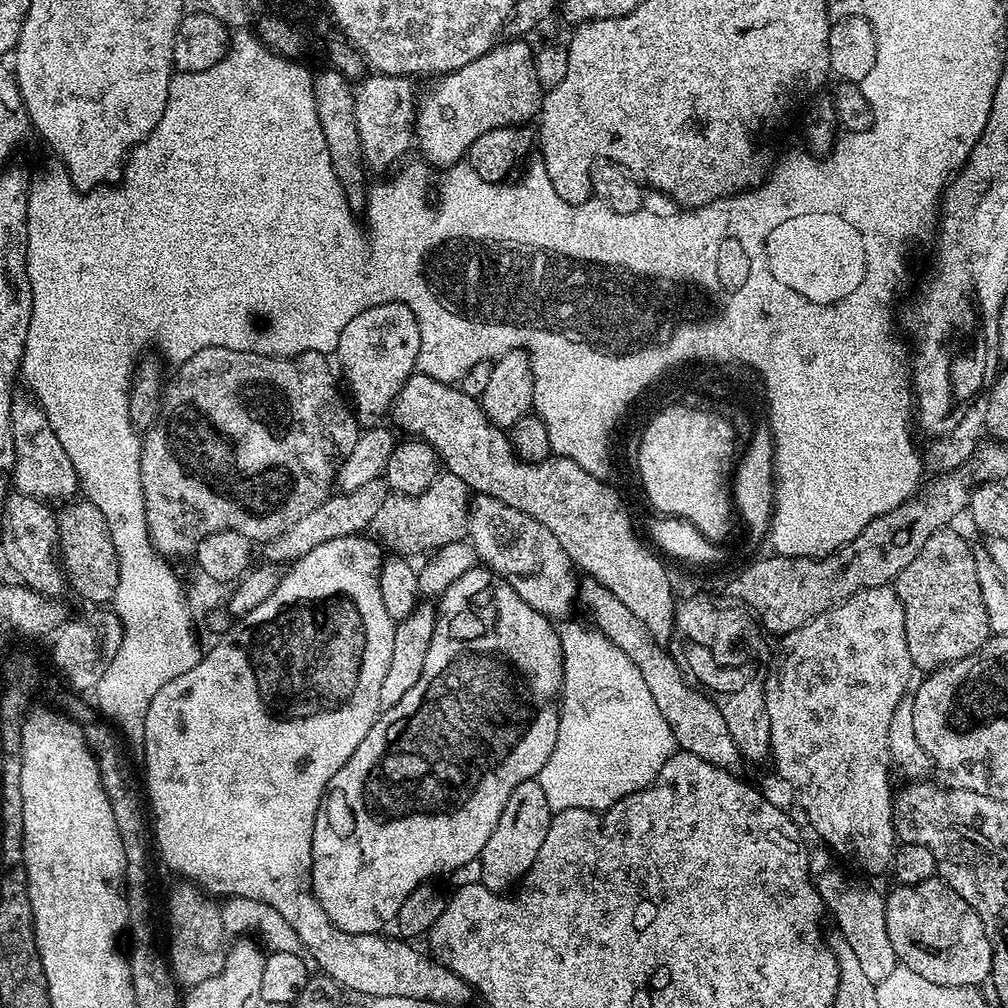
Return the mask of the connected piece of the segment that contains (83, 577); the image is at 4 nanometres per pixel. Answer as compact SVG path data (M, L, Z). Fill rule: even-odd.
M86 498L68 502L59 509L56 525L60 527L60 547L58 559L67 583L77 594L92 604L107 605L114 598L120 581L120 563L110 538L110 530L102 510ZM77 503L77 504L76 504Z

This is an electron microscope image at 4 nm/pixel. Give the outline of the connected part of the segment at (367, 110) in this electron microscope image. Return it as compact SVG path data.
M372 74L355 89L356 121L360 135L360 150L369 169L387 173L395 160L400 160L414 144L413 81L406 76Z

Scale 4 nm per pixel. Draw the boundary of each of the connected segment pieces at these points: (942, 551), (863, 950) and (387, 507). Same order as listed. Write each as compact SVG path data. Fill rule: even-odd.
M950 526L932 531L894 581L894 591L904 608L907 649L910 650L913 667L919 671L922 669L922 672L941 667L952 654L975 652L992 632L971 545L968 543L964 552L948 552L944 544L936 544L936 536L955 536L958 532ZM932 544L936 544L936 548L932 548Z
M824 846L811 849L808 857L808 871L814 877L816 892L820 901L824 904L829 915L833 916L839 935L846 938L851 950L857 955L861 969L866 978L873 983L890 976L890 970L894 967L893 947L890 936L886 931L885 897L866 886L850 880L840 871L832 868L833 853Z
M443 471L430 486L418 496L401 496L389 493L381 507L374 513L369 524L369 533L390 548L395 555L413 558L416 554L434 552L438 548L454 544L463 535L467 523L467 507L470 490L457 475Z

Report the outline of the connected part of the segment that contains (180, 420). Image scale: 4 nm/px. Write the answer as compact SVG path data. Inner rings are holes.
M207 348L198 350L189 360L179 365L177 372L180 373L177 374L172 389L170 389L170 384L163 397L160 415L157 416L155 424L143 435L140 446L140 473L142 474L142 494L146 506L148 533L150 542L161 556L165 558L195 557L200 543L210 534L219 532L242 534L247 540L253 542L267 542L276 539L330 496L337 483L336 474L339 466L358 441L362 428L356 423L353 409L349 407L346 400L346 405L344 405L344 400L340 397L339 390L336 389L337 373L334 368L334 373L332 373L328 360L329 357L322 352L299 352L297 356L283 357L239 352L229 348Z

